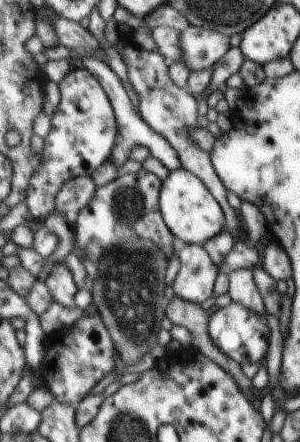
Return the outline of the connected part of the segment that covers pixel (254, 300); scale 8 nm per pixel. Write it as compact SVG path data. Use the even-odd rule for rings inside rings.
M251 267L233 270L229 274L228 293L232 302L247 306L251 312L255 312L259 316L267 315L261 292L259 292L259 288L257 288L257 284L253 280Z

